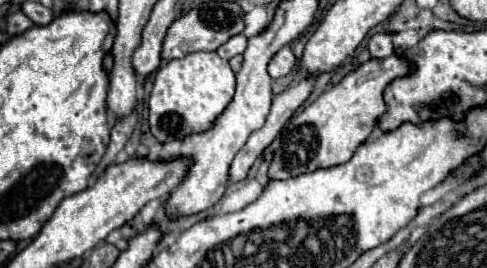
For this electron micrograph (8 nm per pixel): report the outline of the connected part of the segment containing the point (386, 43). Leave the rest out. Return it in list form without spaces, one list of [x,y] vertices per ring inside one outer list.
[[[380,32],[374,34],[370,38],[368,50],[372,54],[372,58],[388,58],[394,54],[394,46],[392,46],[392,34],[390,32]]]

